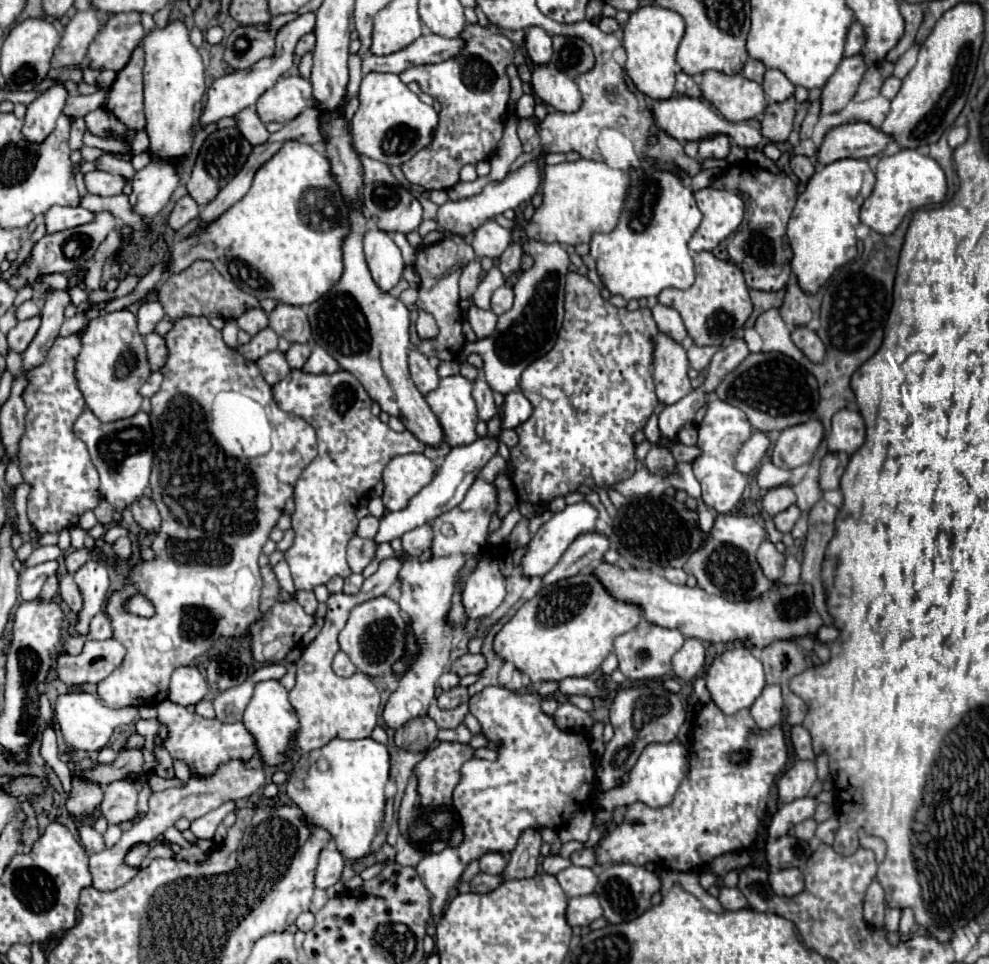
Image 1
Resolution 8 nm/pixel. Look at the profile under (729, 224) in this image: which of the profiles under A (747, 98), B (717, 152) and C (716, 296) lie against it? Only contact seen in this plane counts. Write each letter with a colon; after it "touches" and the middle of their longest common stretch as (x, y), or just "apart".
A: apart
B: apart
C: touches (702, 250)

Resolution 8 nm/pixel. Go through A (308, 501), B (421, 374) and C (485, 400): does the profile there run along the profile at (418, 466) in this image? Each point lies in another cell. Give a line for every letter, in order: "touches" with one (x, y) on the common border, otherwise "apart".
A: touches (396, 456)
B: apart
C: apart

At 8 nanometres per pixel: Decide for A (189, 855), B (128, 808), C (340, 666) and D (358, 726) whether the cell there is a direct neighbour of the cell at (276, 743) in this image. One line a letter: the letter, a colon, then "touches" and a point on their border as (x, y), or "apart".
A: apart
B: apart
C: apart
D: touches (297, 718)

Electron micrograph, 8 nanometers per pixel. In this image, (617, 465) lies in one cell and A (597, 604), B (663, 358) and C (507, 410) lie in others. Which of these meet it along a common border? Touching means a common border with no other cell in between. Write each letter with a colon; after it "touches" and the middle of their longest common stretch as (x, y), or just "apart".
A: apart
B: touches (651, 369)
C: touches (529, 402)

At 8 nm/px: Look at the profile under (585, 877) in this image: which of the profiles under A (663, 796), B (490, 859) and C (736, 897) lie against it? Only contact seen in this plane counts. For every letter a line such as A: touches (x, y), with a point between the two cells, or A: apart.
A: apart
B: apart
C: apart

